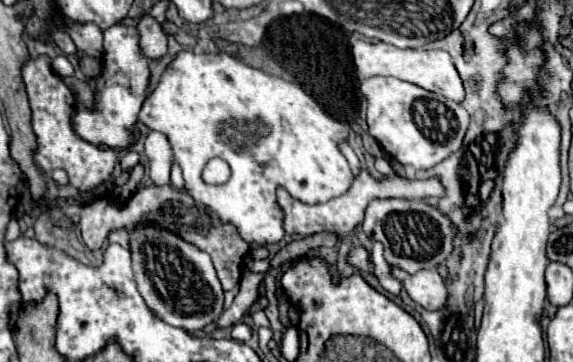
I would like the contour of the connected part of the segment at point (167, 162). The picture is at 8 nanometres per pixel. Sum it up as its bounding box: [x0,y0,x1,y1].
[145,132,173,184]

